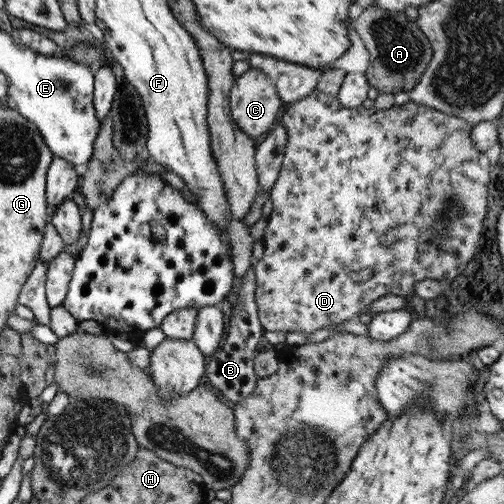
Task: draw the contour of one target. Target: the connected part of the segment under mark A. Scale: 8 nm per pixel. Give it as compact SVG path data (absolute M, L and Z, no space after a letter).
M371 5L360 11L354 18L352 26L353 31L358 34L359 39L363 41L363 45L369 52L370 63L364 73L368 85L373 87L379 95L390 93L394 96L399 92L411 91L432 58L431 46L429 46L429 42L427 42L427 38L423 36L423 33L419 32L416 22L408 19L403 11L387 12L377 5Z

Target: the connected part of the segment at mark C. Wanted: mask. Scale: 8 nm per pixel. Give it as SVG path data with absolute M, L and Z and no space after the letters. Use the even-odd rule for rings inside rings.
M250 68L241 76L234 78L229 90L229 112L235 124L253 141L257 142L277 123L284 105L277 97L273 82L263 72Z

